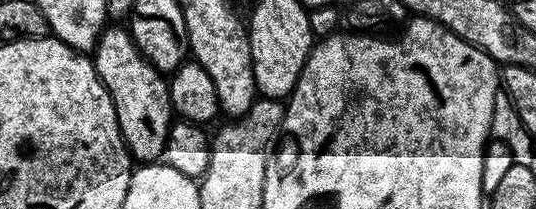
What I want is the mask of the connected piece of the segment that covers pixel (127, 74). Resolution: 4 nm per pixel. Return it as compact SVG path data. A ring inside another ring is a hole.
M104 29L100 36L93 51L93 61L99 79L111 93L122 145L127 145L136 163L160 161L173 125L171 87L168 79L143 59L126 29L111 29Z

